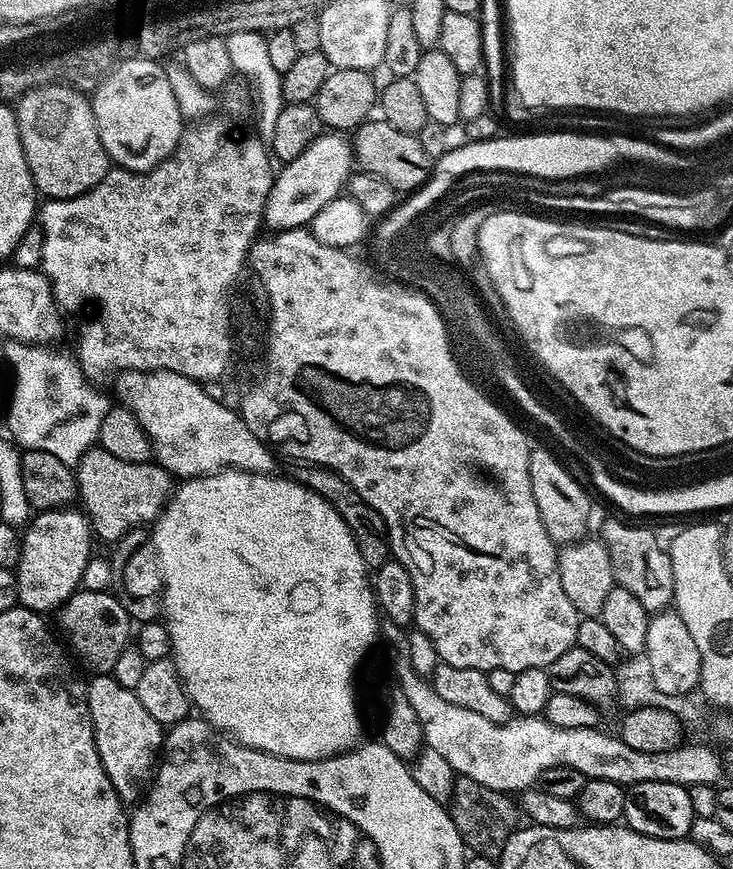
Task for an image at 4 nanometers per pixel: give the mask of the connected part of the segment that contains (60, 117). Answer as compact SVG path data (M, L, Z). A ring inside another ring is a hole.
M62 86L35 88L15 101L16 125L36 191L50 200L65 200L88 192L107 174L110 161L98 138L89 97Z

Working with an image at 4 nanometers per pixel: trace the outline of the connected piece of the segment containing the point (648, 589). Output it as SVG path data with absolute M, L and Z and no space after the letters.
M608 520L601 526L598 532L599 539L604 541L606 550L610 554L612 563L612 572L616 576L616 584L619 587L630 590L638 602L649 614L665 611L673 603L672 591L674 590L674 574L672 573L672 560L668 556L668 548L660 545L660 540L648 528L639 528L639 523L628 522L632 524L623 524L620 520Z

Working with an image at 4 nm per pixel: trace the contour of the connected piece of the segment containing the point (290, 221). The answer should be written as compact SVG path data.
M347 135L317 136L314 142L310 142L310 146L306 146L306 150L302 150L302 154L298 154L298 158L283 165L275 173L272 189L264 207L263 223L272 230L311 225L314 214L318 214L322 206L326 206L345 191L348 177L353 171L354 153Z

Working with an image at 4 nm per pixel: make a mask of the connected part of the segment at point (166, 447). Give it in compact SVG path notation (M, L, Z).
M122 372L115 377L116 396L121 405L135 414L151 440L155 463L162 465L173 477L185 480L204 476L225 468L237 468L248 473L271 475L277 468L277 457L265 441L258 438L240 416L239 411L227 408L215 400L199 380L192 380L177 372Z

